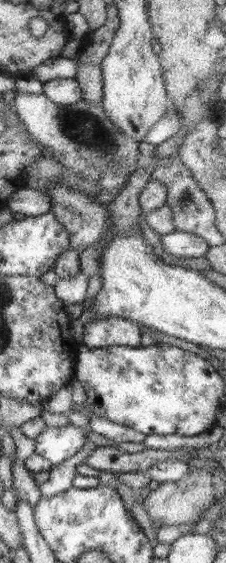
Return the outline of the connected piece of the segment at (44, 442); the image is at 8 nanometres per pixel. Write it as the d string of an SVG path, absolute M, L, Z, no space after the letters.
M72 424L65 427L47 427L35 438L35 453L41 454L57 467L84 446L85 435L82 428Z

